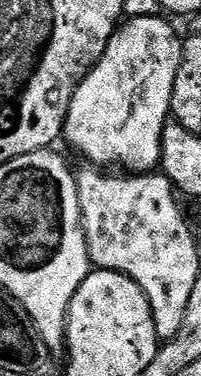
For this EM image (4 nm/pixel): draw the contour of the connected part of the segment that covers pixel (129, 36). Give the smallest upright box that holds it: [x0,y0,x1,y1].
[62,16,182,174]

